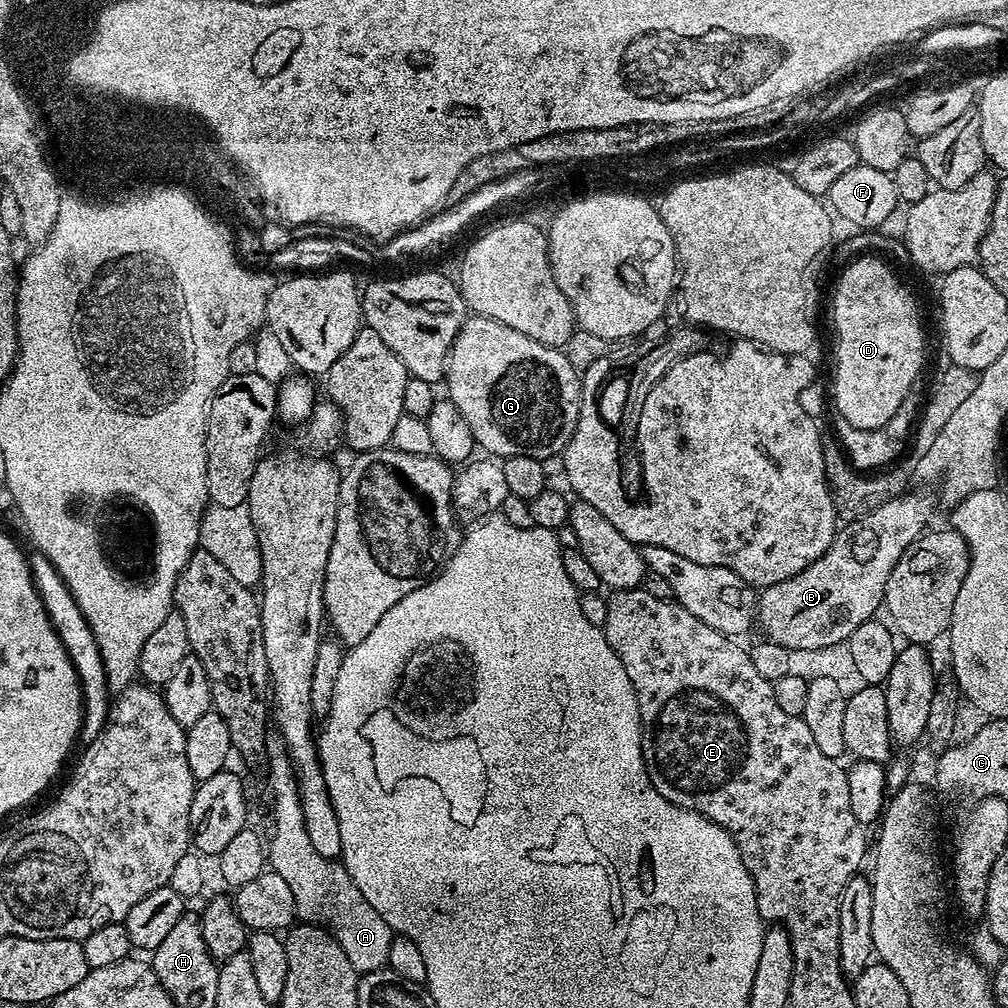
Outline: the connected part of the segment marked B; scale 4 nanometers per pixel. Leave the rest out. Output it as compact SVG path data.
M905 491L882 506L870 510L865 516L847 521L837 531L832 545L822 558L815 560L806 570L794 574L794 578L786 578L786 582L778 582L774 586L763 589L759 593L760 601L754 604L754 620L767 639L778 646L788 648L793 654L799 652L820 652L823 648L832 648L835 644L843 645L862 626L862 622L873 619L876 611L881 611L884 603L884 591L888 585L894 566L902 558L902 554L925 531L928 519L932 516L932 500L924 492Z

